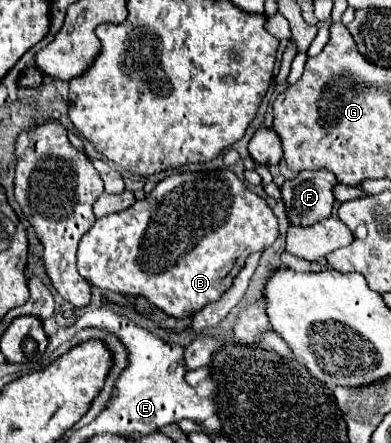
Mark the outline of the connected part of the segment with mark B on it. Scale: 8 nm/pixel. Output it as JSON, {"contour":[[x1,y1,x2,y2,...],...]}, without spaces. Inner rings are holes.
{"contour":[[229,168,221,170,221,172,193,172,193,174,171,174,167,176,165,180,161,180,149,194,145,200,137,200,131,208,123,210,123,212,117,212,117,214,109,214,105,218,99,218,93,228,81,238,79,242,79,250,77,250,77,270,79,274,95,284,97,288,103,288,103,290,113,290,113,292,119,292,119,294,139,294,139,296,145,296,151,304,155,304,157,308,161,308,165,314,173,316,173,318,187,318,187,316,193,316,197,314,201,308,205,308,207,304,213,304,217,300,221,300,221,296,231,288,233,284,233,274,237,276,239,270,243,268,245,260,249,254,255,254,255,252,263,252,267,250,279,236,279,222,277,222,277,216,273,214,273,210,269,208,269,204,253,194,243,180,239,180]]}

